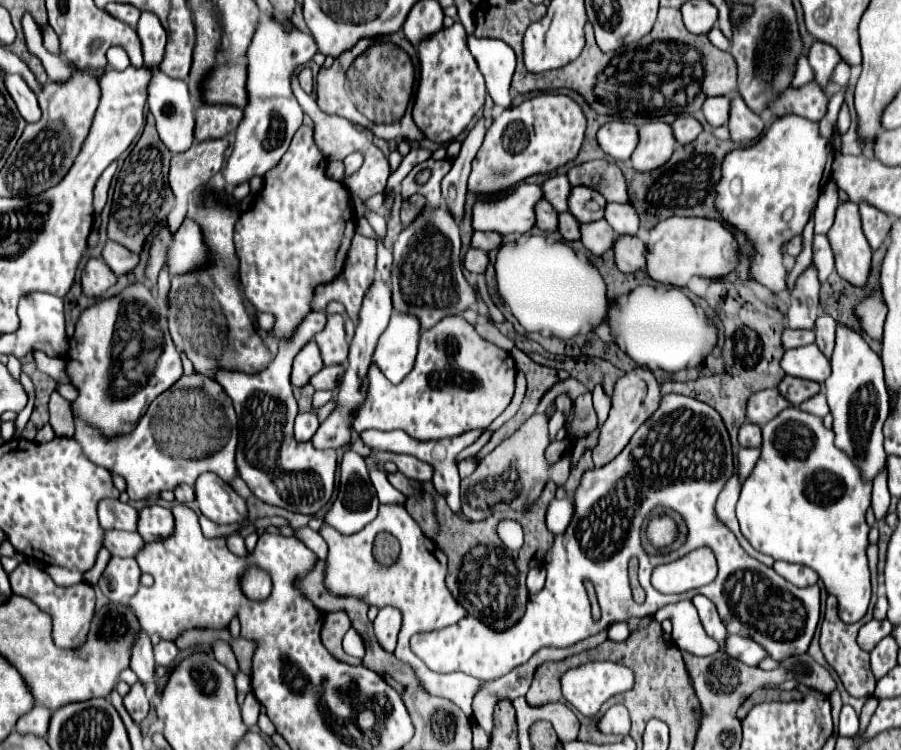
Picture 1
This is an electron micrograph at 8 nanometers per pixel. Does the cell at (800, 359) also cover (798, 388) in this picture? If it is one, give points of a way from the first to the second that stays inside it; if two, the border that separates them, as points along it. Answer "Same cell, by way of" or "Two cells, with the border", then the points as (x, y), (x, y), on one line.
Two cells, with the border (785, 375), (791, 375), (792, 377), (807, 379), (807, 381), (815, 381), (815, 383), (819, 383), (821, 389)

